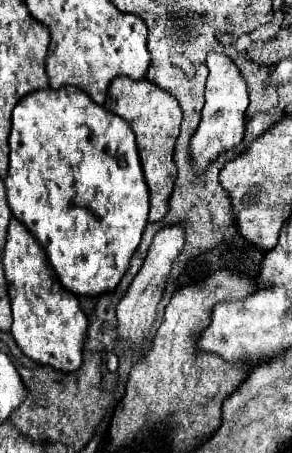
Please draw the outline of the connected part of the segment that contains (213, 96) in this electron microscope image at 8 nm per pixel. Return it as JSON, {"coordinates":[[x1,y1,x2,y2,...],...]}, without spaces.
{"coordinates":[[209,52,207,68,209,68,209,76,207,76,207,88,205,88,205,106,203,106,199,128,191,138,193,164,195,164,197,172,205,170,205,166,209,162,213,162,221,152,237,146,243,140,245,110,247,110,247,102,249,102,247,84,231,58,227,58,225,54]]}

